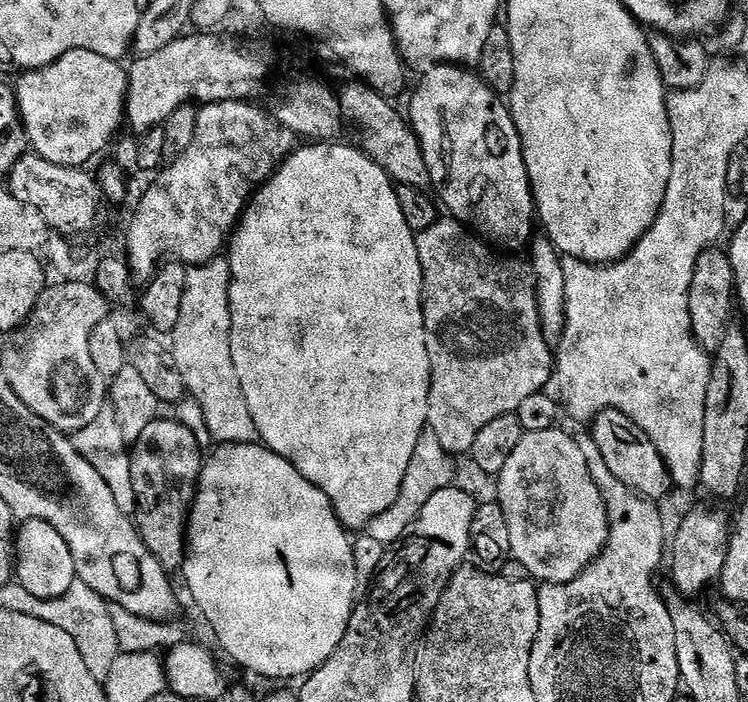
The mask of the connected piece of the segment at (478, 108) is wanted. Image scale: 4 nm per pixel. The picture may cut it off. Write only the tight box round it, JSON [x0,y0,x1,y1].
[407,64,536,250]

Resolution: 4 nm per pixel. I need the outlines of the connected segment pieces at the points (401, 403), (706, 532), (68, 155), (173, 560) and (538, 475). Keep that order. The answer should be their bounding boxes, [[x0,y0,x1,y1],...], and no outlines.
[[226,142,430,530],[670,508,730,598],[14,50,128,168],[131,418,205,570],[494,428,608,585]]

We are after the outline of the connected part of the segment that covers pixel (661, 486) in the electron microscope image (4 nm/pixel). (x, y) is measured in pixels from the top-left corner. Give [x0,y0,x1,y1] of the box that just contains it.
[590,408,673,502]

